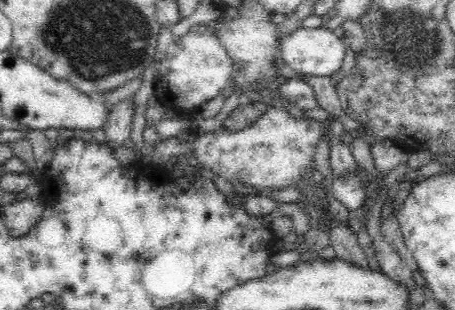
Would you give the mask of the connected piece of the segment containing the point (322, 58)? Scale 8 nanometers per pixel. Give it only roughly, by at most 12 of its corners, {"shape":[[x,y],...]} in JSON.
{"shape":[[326,27],[297,29],[280,42],[297,73],[327,77],[346,56]]}

